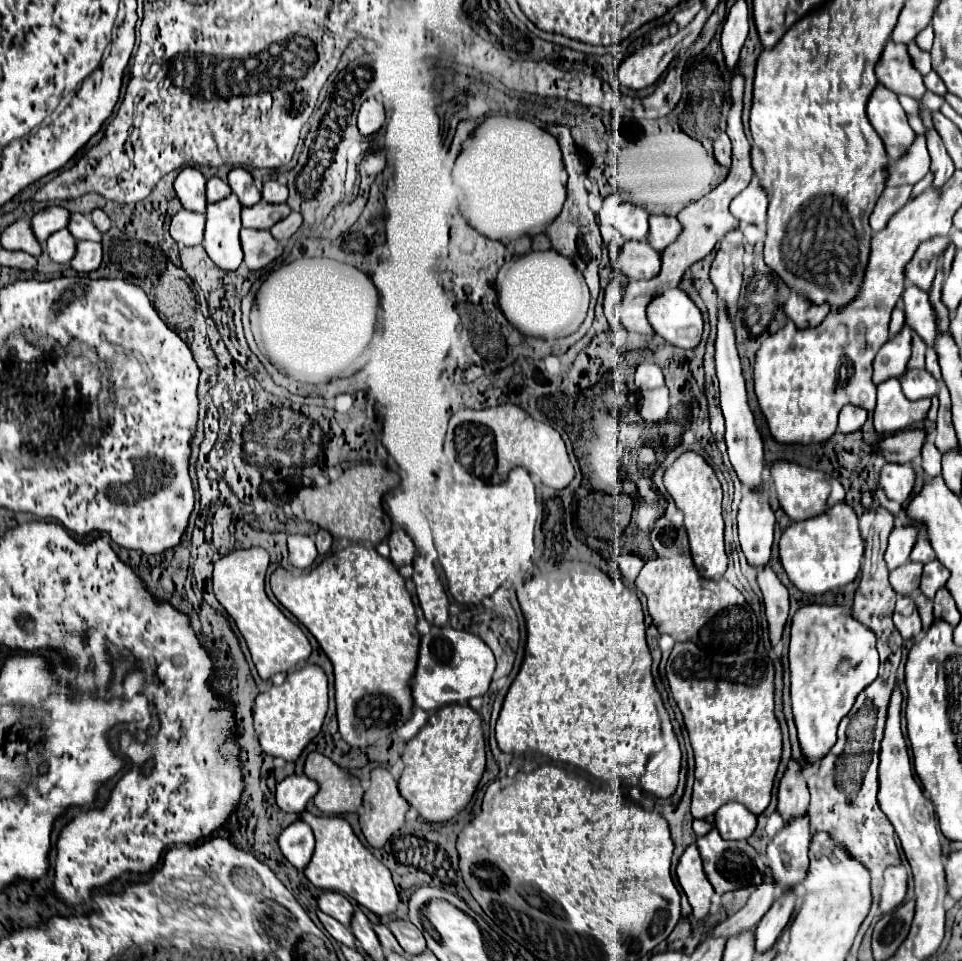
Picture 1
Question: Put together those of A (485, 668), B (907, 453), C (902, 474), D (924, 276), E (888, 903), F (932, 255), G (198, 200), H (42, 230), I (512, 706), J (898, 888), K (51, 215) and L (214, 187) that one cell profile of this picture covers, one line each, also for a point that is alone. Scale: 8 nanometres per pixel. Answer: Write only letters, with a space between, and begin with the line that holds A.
A
B
C
D F
E J
G
H K
I
L

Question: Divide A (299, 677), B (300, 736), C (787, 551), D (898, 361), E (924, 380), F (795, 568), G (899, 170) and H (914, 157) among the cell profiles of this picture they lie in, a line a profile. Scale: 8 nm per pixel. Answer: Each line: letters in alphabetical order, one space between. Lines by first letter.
A B
C F
D
E
G H

